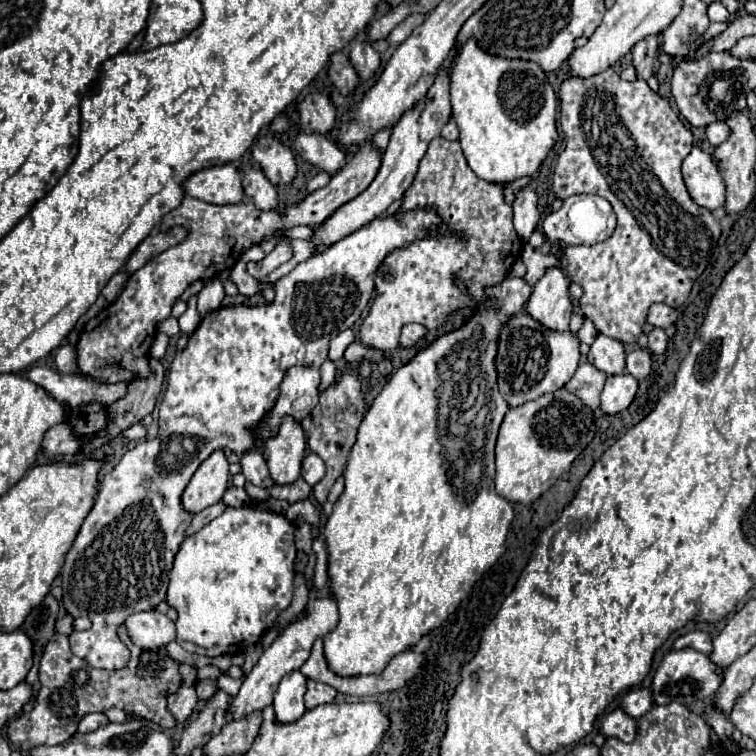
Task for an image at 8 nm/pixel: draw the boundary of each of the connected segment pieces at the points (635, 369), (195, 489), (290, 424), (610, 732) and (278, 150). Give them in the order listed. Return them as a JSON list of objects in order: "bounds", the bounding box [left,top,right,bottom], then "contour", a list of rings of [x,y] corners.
[{"bounds":[627,349,651,379],"contour":[[[635,349],[627,355],[627,373],[635,379],[645,379],[651,371],[651,353],[647,349]]]},{"bounds":[183,449,229,513],"contour":[[[223,449],[213,451],[191,477],[185,493],[183,505],[191,513],[199,513],[205,507],[223,499],[229,485],[229,463]]]},{"bounds":[263,417,305,485],"contour":[[[285,417],[277,435],[263,445],[263,457],[277,485],[295,483],[301,477],[301,461],[305,457],[305,435],[301,425]]]},{"bounds":[601,709,639,743],"contour":[[[615,709],[601,721],[601,733],[605,737],[617,737],[625,743],[631,743],[637,735],[639,719],[627,715],[623,709]]]},{"bounds":[253,133,297,185],"contour":[[[271,133],[259,137],[253,147],[253,157],[273,185],[289,185],[297,175],[297,163],[291,149]]]}]

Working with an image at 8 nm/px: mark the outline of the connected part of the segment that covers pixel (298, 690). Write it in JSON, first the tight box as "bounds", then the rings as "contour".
{"bounds":[273,671,307,723],"contour":[[[291,671],[281,679],[273,699],[273,709],[281,723],[295,723],[305,713],[305,681],[307,679],[301,671]]]}

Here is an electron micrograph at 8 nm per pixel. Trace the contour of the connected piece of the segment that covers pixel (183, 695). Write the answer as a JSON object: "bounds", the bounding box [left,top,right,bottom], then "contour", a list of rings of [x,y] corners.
{"bounds":[167,685,197,723],"contour":[[[181,685],[179,691],[175,691],[167,697],[167,711],[171,711],[171,715],[177,723],[187,721],[195,705],[197,705],[197,693],[193,687]]]}

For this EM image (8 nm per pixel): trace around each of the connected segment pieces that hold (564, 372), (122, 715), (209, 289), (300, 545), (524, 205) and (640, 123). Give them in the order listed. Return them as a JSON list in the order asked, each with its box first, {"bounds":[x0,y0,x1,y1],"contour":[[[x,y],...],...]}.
[{"bounds":[495,311,579,407],"contour":[[[521,311],[507,321],[507,327],[499,331],[499,355],[495,357],[497,383],[507,399],[509,407],[519,407],[545,393],[561,389],[575,373],[579,363],[579,341],[567,333],[557,333],[541,327],[529,313]]]},{"bounds":[104,707,136,723],"contour":[[[112,707],[104,712],[110,722],[123,723],[127,720],[134,719],[136,716],[133,714],[127,714],[122,709]]]},{"bounds":[197,279,225,319],"contour":[[[213,279],[209,285],[205,285],[201,289],[201,293],[197,295],[197,311],[199,311],[199,317],[203,319],[209,311],[215,311],[219,309],[221,305],[221,299],[225,297],[225,291],[223,291],[223,285],[219,279]]]},{"bounds":[295,523,313,555],"contour":[[[307,523],[299,525],[297,531],[295,531],[295,545],[297,545],[297,549],[301,549],[301,551],[305,551],[309,555],[311,553],[311,541],[313,541],[311,527]]]},{"bounds":[513,187,541,241],"contour":[[[523,187],[521,191],[517,191],[517,199],[513,203],[513,225],[517,235],[523,241],[529,241],[531,233],[537,229],[541,215],[537,209],[537,193],[529,187]]]},{"bounds":[553,67,721,345],"contour":[[[609,67],[607,71],[603,71],[601,75],[595,75],[591,79],[575,79],[575,77],[565,79],[563,85],[561,85],[559,95],[561,95],[561,119],[559,121],[561,121],[567,145],[565,145],[565,151],[559,155],[559,161],[557,161],[557,167],[555,167],[555,173],[553,173],[553,193],[559,199],[567,199],[567,197],[579,195],[579,193],[591,193],[591,195],[605,197],[611,203],[611,207],[617,215],[615,233],[609,239],[605,239],[603,243],[595,243],[595,245],[589,245],[589,247],[585,247],[585,245],[567,245],[563,249],[561,269],[567,275],[567,279],[581,285],[583,297],[579,299],[579,305],[581,305],[583,315],[595,323],[595,329],[599,333],[607,335],[607,337],[613,337],[613,339],[625,343],[625,345],[635,345],[637,337],[643,333],[643,325],[647,321],[647,311],[653,303],[667,303],[671,307],[681,307],[683,301],[689,297],[693,281],[705,271],[705,267],[707,267],[707,263],[713,255],[713,247],[715,247],[715,243],[721,235],[721,227],[719,227],[719,221],[715,221],[715,217],[709,209],[699,207],[697,203],[693,203],[693,199],[689,197],[689,193],[685,189],[683,177],[681,177],[681,161],[693,149],[691,131],[683,125],[683,121],[677,117],[677,113],[671,109],[671,105],[663,97],[653,93],[645,81],[633,81],[633,83],[623,81],[617,75],[617,71],[613,67]]]}]

